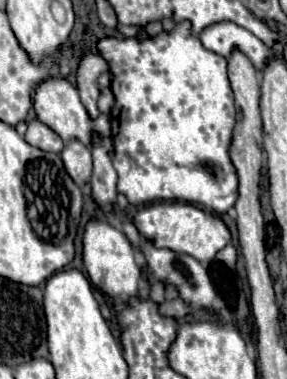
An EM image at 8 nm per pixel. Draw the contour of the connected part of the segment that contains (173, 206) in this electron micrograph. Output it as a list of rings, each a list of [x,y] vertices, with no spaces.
[[[163,201],[147,205],[133,217],[133,223],[137,225],[139,233],[145,239],[151,239],[157,247],[165,247],[175,253],[187,253],[201,263],[211,261],[231,241],[229,227],[219,215],[207,213],[201,207],[185,201]]]

